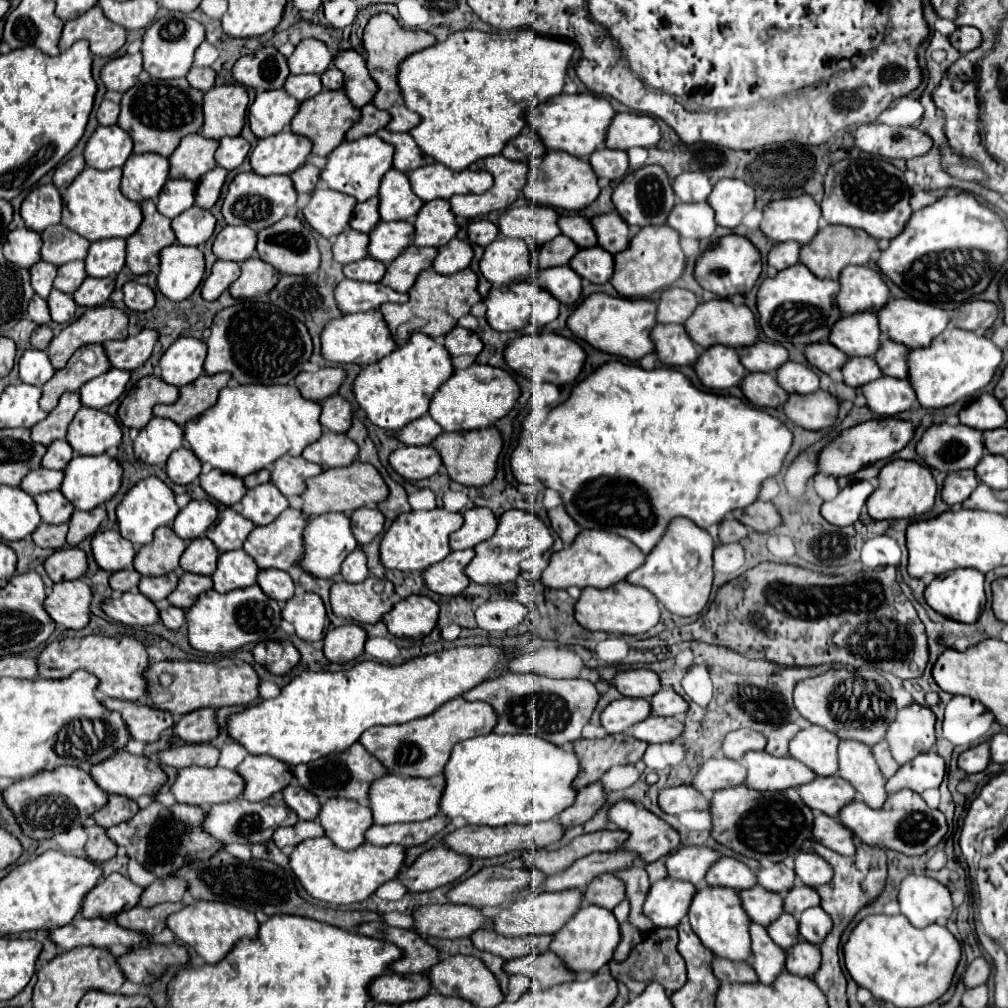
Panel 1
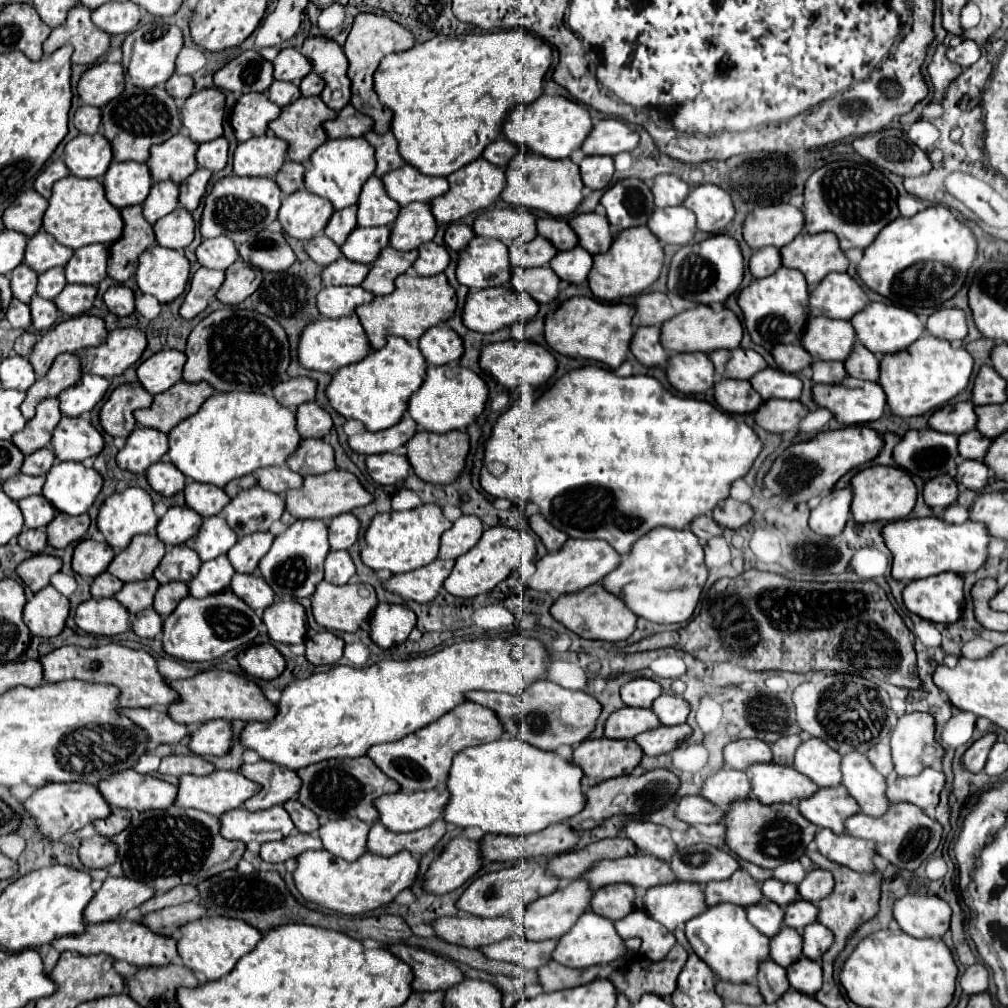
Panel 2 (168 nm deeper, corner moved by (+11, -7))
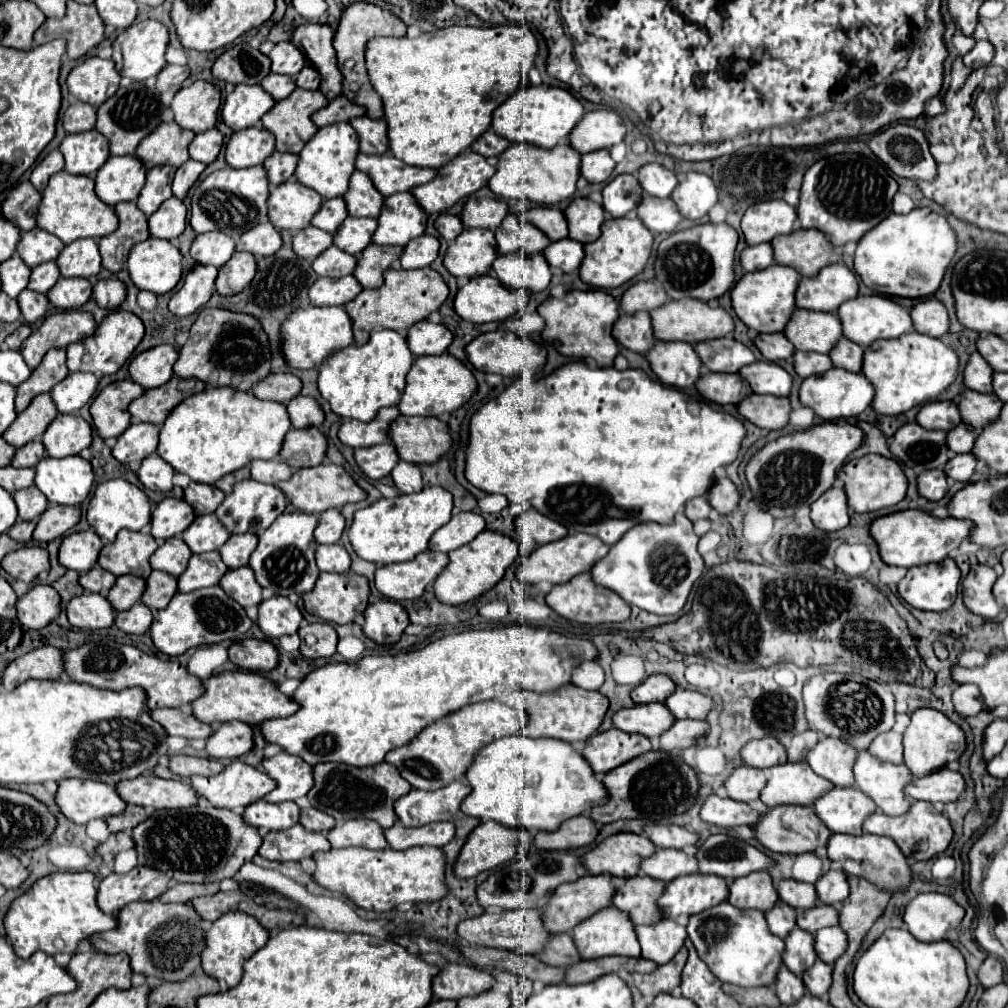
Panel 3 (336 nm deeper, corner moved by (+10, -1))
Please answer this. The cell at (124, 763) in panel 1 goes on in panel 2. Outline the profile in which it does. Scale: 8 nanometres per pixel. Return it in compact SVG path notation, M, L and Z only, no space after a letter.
M125 769L113 773L109 779L101 779L97 783L97 789L111 807L137 811L165 809L177 795L175 785L151 775L143 777L135 769Z

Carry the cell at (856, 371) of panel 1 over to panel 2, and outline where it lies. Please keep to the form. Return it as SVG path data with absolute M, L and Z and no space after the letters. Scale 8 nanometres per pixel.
M815 361L813 363L813 381L815 383L841 383L847 377L847 369L843 363L825 363L825 361Z

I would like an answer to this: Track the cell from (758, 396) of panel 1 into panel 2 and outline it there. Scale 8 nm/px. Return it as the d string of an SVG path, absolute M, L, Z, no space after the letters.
M737 379L719 381L715 387L715 399L727 413L755 413L763 403L761 395L751 387L751 383L741 383Z

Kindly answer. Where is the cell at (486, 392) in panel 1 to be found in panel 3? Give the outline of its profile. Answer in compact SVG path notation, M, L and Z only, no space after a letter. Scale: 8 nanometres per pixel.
M442 353L442 355L424 355L416 357L412 369L406 375L406 387L398 403L398 411L402 415L430 415L438 417L442 413L452 413L460 405L464 405L472 393L476 391L474 375L460 363L456 357Z

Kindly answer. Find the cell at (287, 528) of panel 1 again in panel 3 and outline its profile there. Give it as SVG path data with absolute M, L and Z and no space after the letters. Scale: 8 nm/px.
M254 533L230 535L226 545L222 545L218 551L228 569L238 569L238 567L248 565L248 559L252 551L256 549L256 543L258 543L258 537Z

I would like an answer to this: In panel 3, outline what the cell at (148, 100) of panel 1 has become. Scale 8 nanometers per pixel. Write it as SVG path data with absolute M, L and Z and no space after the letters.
M132 83L128 89L118 89L114 97L104 101L96 111L96 129L110 141L112 155L134 155L134 149L150 131L160 123L164 105L160 93L144 87L142 83Z

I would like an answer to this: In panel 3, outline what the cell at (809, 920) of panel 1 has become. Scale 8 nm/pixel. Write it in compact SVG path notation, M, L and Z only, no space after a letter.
M826 927L816 933L816 953L828 965L834 965L838 957L844 955L848 947L848 937L840 927Z

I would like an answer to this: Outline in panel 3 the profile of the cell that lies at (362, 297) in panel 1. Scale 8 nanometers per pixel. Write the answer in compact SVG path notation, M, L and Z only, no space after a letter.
M352 275L340 277L340 279L318 279L308 295L310 295L310 303L324 307L324 305L344 305L348 301L352 301L358 293L362 291L362 285L358 285L358 281Z

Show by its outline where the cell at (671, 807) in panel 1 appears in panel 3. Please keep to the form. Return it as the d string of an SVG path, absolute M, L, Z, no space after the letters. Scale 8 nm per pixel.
M710 795L702 805L700 817L706 823L730 829L730 827L740 827L740 825L750 825L752 827L760 821L762 813L754 811L746 803L738 803L734 799L720 797L720 795Z

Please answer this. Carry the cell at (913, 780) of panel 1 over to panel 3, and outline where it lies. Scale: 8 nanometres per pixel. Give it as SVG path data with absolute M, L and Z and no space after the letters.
M940 769L926 777L914 777L914 781L906 787L906 795L912 801L928 801L928 803L950 803L958 801L958 797L966 791L966 781L958 771Z

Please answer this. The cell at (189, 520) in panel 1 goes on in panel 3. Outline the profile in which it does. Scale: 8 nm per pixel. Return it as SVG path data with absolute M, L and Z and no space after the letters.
M174 497L162 499L152 511L152 537L154 539L170 539L180 535L194 521L194 509Z

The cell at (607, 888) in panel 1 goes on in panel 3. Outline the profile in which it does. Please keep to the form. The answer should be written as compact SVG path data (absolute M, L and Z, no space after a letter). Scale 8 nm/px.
M636 875L626 879L624 885L616 889L612 903L620 911L630 913L634 925L654 925L664 919L662 909L658 907L658 899L664 893L664 887L664 881Z

